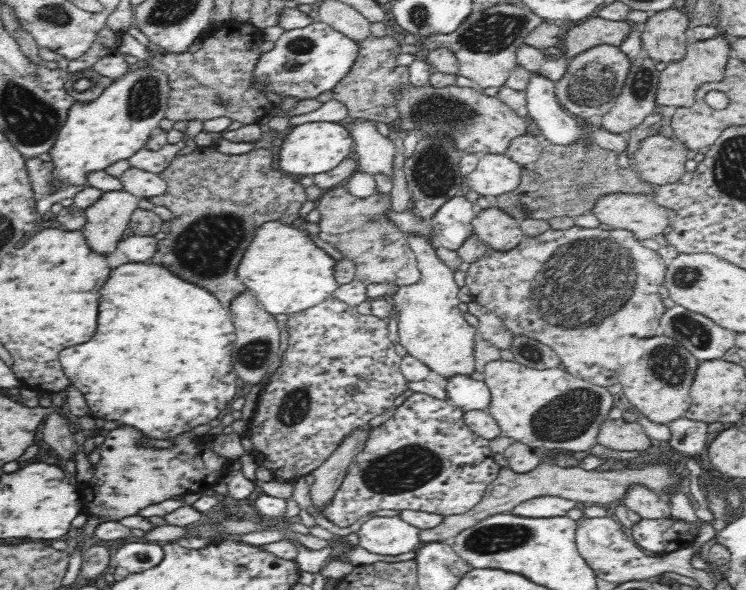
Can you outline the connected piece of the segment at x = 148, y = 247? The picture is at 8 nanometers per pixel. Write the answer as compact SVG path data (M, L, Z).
M132 235L126 240L120 242L120 246L116 248L114 254L110 254L110 268L114 268L116 264L124 264L124 262L144 262L148 258L154 256L157 249L157 240L153 236Z

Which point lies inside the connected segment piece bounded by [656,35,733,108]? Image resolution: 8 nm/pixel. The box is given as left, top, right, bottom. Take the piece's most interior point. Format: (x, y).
(705, 60)

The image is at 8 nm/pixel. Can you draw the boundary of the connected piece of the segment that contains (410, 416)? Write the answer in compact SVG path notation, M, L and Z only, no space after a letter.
M411 393L402 405L396 407L389 420L370 428L364 450L356 454L332 502L316 509L336 526L346 528L376 510L420 510L445 517L461 515L474 508L482 500L487 486L498 478L500 468L488 445L490 441L466 426L464 413L464 409L451 404L448 399L438 400L428 394Z

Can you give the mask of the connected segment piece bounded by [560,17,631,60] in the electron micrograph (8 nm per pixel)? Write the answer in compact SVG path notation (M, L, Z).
M593 17L569 29L562 36L560 50L569 60L593 46L610 44L619 47L626 35L629 35L630 29L626 20L612 21Z

